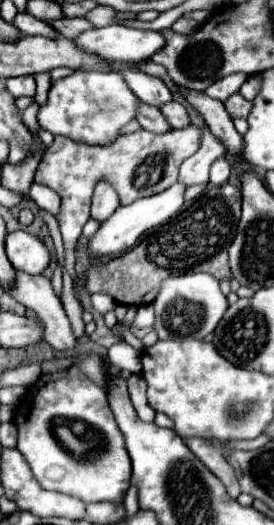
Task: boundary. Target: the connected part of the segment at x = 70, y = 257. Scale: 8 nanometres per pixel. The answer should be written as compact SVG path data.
M190 125L186 129L174 129L164 135L140 129L136 133L120 135L110 147L90 147L58 135L54 143L44 151L34 181L48 185L60 195L60 211L56 215L56 221L60 225L60 233L64 239L64 269L73 278L75 295L79 301L81 286L75 271L76 243L78 237L82 235L84 223L88 221L90 195L94 187L100 181L110 183L120 197L120 205L130 205L140 197L156 195L178 181L178 167L186 157L196 153L198 141L200 141L198 129Z

